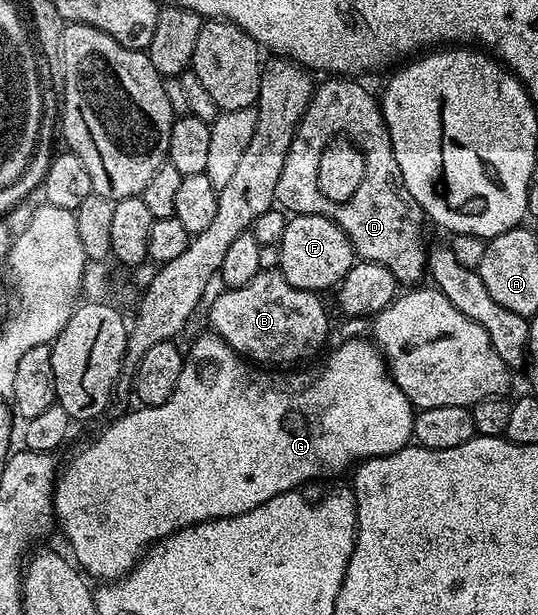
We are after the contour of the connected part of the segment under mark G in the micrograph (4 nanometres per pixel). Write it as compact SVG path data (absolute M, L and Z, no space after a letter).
M215 333L200 335L192 343L192 348L187 348L182 373L178 373L178 385L174 385L174 393L162 405L157 407L137 406L137 411L116 419L97 439L92 439L80 452L76 459L68 464L63 464L56 481L56 494L52 497L52 506L56 509L56 521L59 530L64 530L68 543L72 546L71 558L85 576L96 581L115 581L124 578L137 563L140 562L147 548L160 542L168 535L181 531L183 527L193 527L196 523L205 523L211 519L225 519L246 513L266 501L270 497L284 495L288 491L300 489L303 483L311 479L324 479L327 475L340 475L348 466L359 464L365 459L382 457L403 447L409 446L412 439L412 421L414 408L412 403L398 389L398 385L388 374L388 364L380 354L375 342L364 339L348 339L340 343L332 352L327 352L328 360L324 368L316 375L312 384L296 383L292 375L287 375L284 369L261 369L253 365L243 355L238 354L226 341L222 341Z

